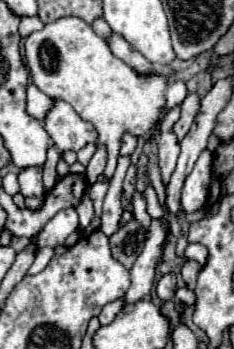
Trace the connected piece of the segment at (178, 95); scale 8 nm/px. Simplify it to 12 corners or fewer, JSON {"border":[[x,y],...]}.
{"border":[[184,82],[170,84],[166,90],[166,112],[186,98]]}

